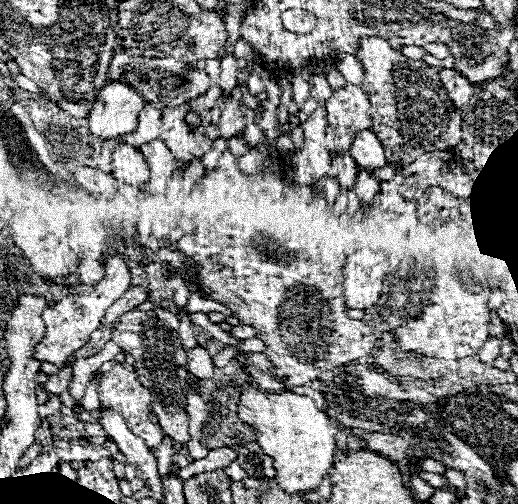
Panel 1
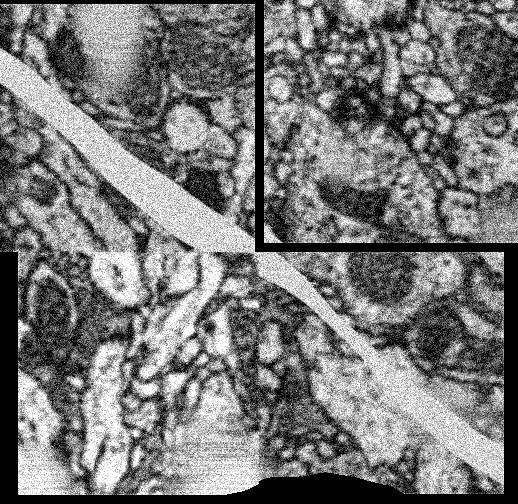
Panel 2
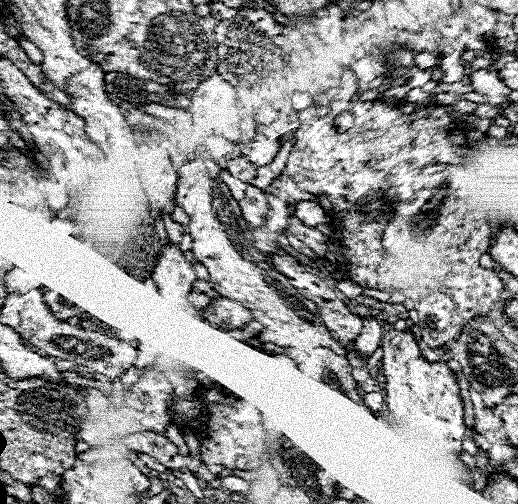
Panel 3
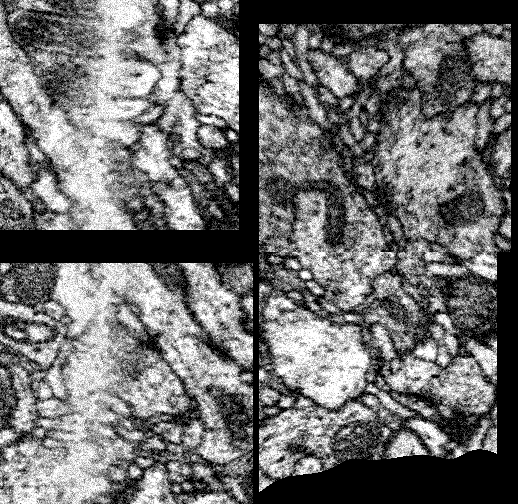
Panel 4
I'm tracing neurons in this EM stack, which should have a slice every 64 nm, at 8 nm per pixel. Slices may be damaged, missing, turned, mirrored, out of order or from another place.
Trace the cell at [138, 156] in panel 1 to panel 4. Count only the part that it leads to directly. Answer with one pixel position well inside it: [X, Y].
[128, 77]

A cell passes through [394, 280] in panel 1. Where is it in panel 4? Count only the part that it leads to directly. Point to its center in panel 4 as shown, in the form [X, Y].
[429, 176]

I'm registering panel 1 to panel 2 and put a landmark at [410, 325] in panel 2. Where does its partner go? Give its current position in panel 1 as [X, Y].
[322, 379]

